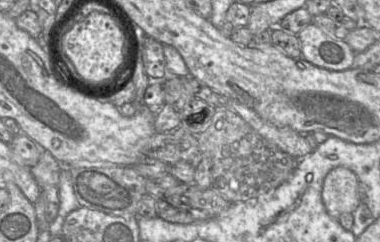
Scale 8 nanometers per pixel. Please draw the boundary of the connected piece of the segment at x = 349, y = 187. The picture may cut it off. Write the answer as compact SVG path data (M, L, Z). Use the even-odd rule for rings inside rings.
M344 167L330 170L323 181L322 202L334 219L344 213L353 213L360 203L356 174Z

